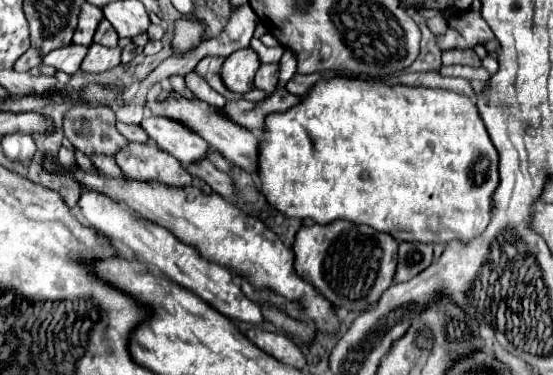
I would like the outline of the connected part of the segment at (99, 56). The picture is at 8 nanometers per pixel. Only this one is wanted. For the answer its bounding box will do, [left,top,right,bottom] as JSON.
[81,43,121,73]

